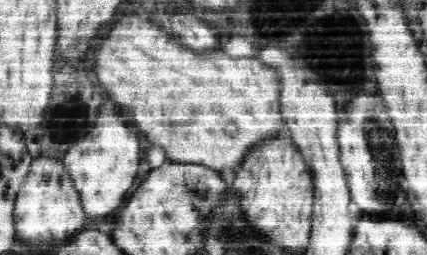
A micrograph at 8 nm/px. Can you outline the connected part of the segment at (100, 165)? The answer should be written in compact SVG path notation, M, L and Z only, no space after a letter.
M105 105L91 136L75 142L62 159L71 181L79 192L80 205L88 219L107 217L123 207L129 189L135 183L141 163L141 145L133 131L125 127L121 117L115 113L113 105Z

